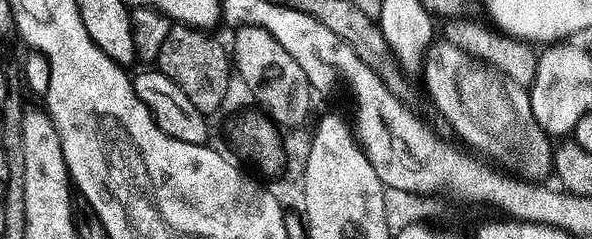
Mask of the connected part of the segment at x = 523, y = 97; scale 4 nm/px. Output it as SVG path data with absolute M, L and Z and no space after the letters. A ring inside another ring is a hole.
M435 42L431 44L429 52L426 53L425 80L426 88L430 91L431 102L438 107L439 114L454 127L455 132L469 145L466 145L469 149L475 148L472 150L483 157L495 156L496 159L503 160L511 168L509 169L511 173L517 174L524 180L546 182L549 181L549 176L555 175L555 145L550 145L553 144L551 137L546 135L532 114L529 91L516 86L516 82L512 82L512 78L504 78L504 74L500 74L492 66L472 58L456 46L445 42Z

